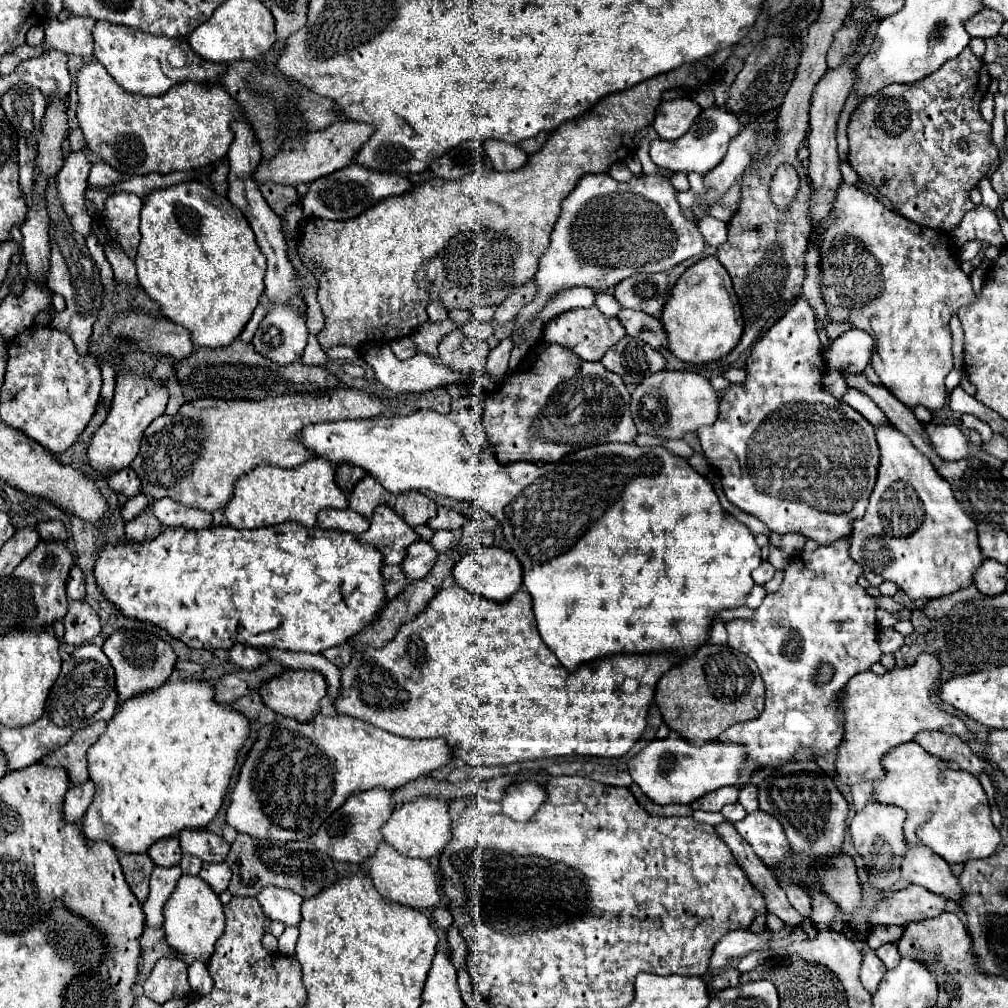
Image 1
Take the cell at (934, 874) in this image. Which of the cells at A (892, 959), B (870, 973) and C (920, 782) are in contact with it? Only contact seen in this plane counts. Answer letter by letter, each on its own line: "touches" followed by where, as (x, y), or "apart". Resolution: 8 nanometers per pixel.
A: apart
B: apart
C: touches (932, 851)

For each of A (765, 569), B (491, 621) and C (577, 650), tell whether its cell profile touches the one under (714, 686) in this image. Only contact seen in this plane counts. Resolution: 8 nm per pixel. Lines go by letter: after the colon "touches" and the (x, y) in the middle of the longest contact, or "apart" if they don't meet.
A: apart
B: touches (660, 678)
C: touches (696, 650)

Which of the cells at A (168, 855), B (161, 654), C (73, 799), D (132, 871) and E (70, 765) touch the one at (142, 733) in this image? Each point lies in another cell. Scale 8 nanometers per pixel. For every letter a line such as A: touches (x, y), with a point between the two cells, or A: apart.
A: touches (160, 839)
B: touches (145, 691)
C: touches (92, 799)
D: touches (132, 853)
E: touches (89, 747)

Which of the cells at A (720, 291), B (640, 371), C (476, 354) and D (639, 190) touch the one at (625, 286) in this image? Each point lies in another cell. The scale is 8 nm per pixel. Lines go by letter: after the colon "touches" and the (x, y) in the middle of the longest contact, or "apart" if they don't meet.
A: touches (666, 302)
B: apart
C: apart
D: touches (637, 273)

